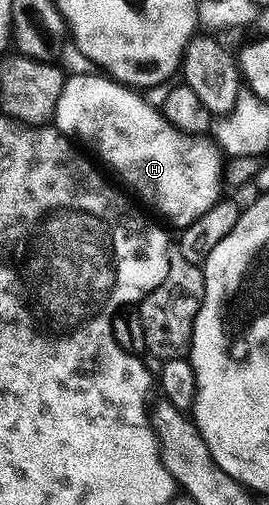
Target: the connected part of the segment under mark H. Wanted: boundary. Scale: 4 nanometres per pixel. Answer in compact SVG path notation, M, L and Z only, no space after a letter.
M71 73L67 77L60 100L56 100L52 119L54 129L71 140L77 140L83 147L91 146L147 202L147 207L155 206L172 225L184 228L200 220L200 216L204 216L204 212L223 197L224 158L219 147L209 137L178 130L167 121L157 105L149 106L138 95L141 93L137 89L98 74Z

